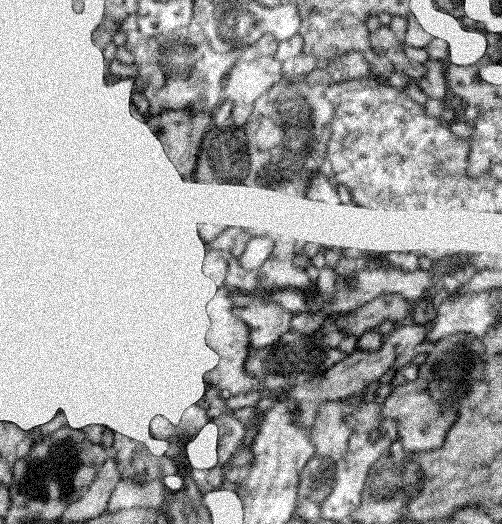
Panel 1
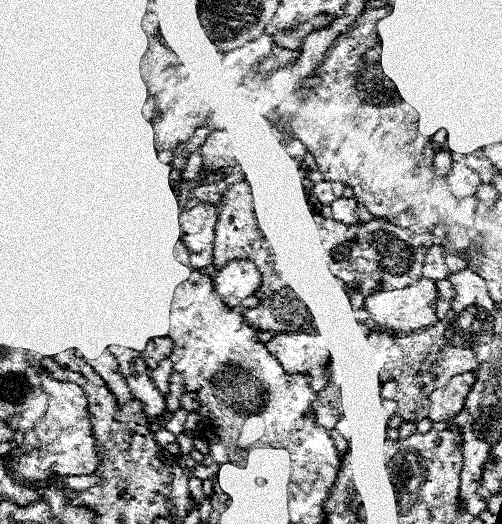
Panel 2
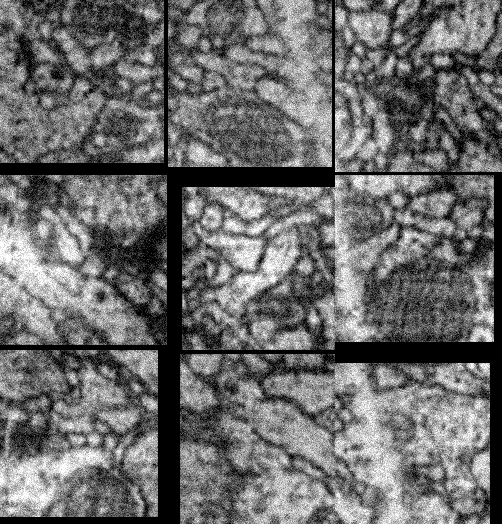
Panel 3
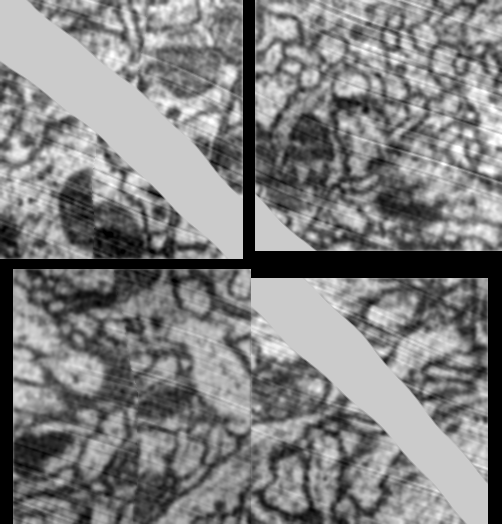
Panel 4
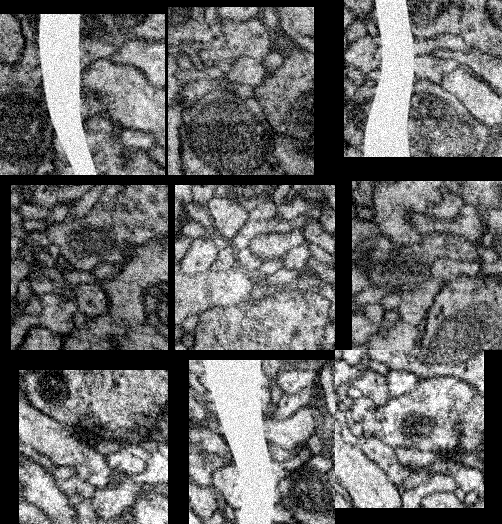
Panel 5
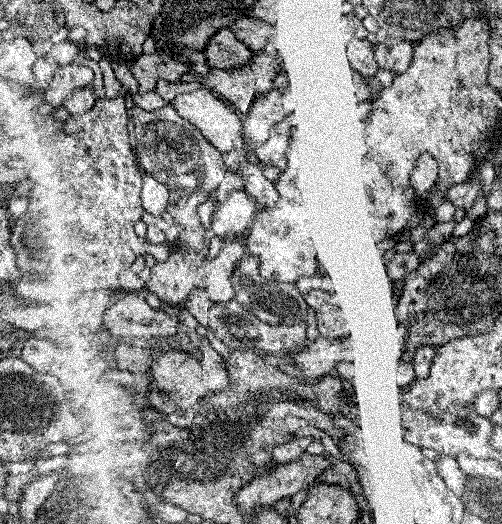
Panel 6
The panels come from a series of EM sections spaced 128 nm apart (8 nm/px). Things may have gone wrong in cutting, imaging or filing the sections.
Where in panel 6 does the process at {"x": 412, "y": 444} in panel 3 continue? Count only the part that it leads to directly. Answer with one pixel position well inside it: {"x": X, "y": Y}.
{"x": 467, "y": 366}

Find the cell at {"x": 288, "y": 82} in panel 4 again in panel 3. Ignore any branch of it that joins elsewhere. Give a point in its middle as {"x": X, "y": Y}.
{"x": 280, "y": 96}

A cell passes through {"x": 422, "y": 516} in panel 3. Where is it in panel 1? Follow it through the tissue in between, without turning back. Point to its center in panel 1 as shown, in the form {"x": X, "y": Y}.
{"x": 93, "y": 503}

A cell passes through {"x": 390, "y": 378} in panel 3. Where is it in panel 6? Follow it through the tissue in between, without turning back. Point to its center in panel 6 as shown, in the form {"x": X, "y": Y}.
{"x": 422, "y": 360}

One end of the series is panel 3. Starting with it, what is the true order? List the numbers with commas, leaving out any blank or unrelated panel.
3, 5, 6, 2, 1, 4

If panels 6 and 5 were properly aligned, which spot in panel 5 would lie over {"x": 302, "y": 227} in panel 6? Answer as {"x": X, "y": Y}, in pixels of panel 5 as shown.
{"x": 376, "y": 264}

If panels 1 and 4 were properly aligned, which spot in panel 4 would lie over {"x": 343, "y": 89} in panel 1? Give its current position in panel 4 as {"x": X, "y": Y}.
{"x": 354, "y": 108}

